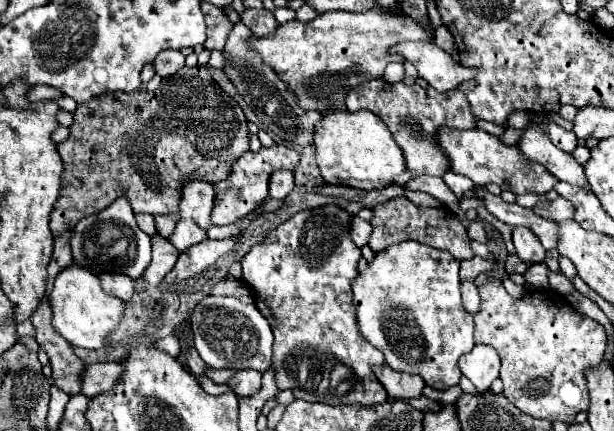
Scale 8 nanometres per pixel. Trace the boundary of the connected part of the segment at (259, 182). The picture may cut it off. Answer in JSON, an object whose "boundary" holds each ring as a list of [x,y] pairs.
{"boundary":[[[273,145],[269,149],[261,147],[261,151],[253,153],[247,151],[243,157],[239,157],[233,165],[233,171],[229,175],[229,179],[215,183],[215,213],[211,215],[211,221],[215,225],[227,225],[233,223],[241,217],[245,217],[251,209],[255,209],[267,195],[267,183],[269,183],[269,175],[275,169],[295,169],[295,165],[299,163],[299,155],[297,151],[285,147],[285,145]]]}

